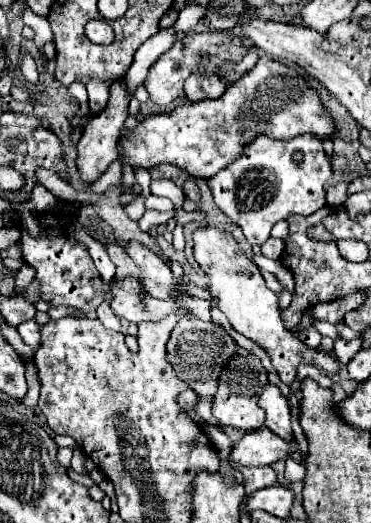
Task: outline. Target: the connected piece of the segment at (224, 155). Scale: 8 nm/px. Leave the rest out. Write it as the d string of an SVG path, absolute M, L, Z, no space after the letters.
M261 57L257 65L237 83L229 85L219 99L203 99L197 103L185 101L171 113L141 119L131 133L117 141L117 151L121 163L131 165L133 169L151 169L161 163L171 163L193 177L209 179L235 161L243 151L243 145L259 133L273 139L291 139L299 133L325 137L333 131L331 117L305 79L279 61Z

